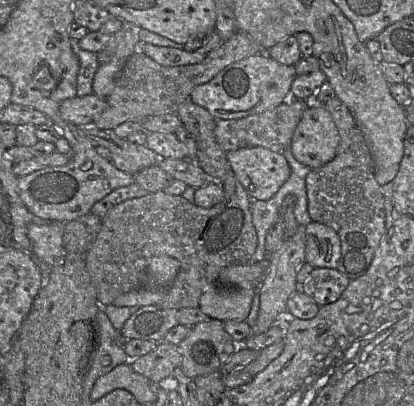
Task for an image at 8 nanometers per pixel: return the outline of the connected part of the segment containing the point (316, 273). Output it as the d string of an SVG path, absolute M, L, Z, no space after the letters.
M314 268L299 290L312 297L319 306L337 301L350 279L333 268Z

